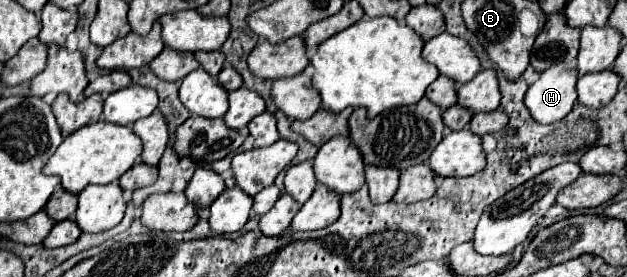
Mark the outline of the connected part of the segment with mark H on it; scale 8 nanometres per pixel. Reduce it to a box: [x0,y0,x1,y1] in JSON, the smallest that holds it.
[525,62,579,124]

